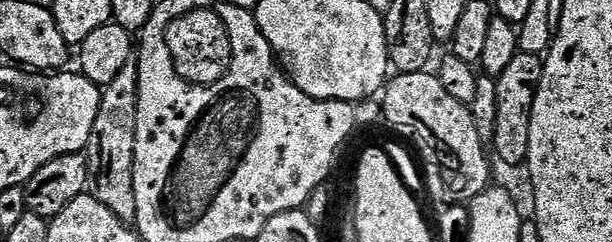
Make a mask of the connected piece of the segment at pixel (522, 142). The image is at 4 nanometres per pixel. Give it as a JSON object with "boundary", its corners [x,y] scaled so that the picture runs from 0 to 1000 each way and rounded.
{"boundary":[[[848,211],[833,273],[809,318],[812,355],[812,488],[807,562],[801,591],[802,624],[824,678],[855,682],[866,620],[866,471],[876,401],[876,360],[889,314],[889,252],[881,227]]]}

